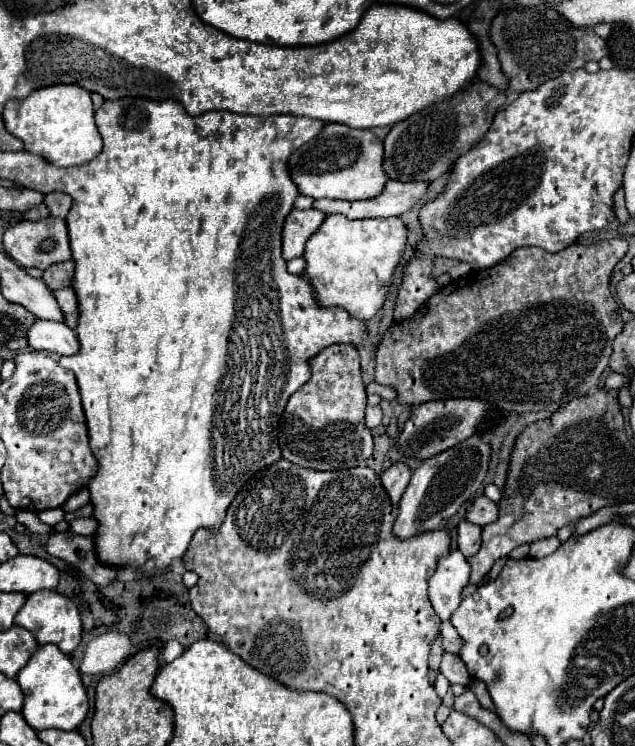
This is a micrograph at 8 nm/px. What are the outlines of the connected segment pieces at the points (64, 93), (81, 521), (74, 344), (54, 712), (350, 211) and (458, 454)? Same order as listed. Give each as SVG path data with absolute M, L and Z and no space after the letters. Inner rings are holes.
M54 84L34 90L24 100L4 104L4 124L8 132L24 140L24 150L44 156L56 166L78 166L96 158L102 150L102 138L94 122L92 98L78 84Z
M78 518L78 520L72 520L70 522L70 530L76 532L76 534L90 534L94 536L98 532L98 520L96 518Z
M36 320L34 326L28 330L28 346L38 352L60 354L60 356L74 356L78 354L78 338L72 328L62 322L50 320Z
M50 644L50 646L40 646L30 662L20 670L20 674L16 676L16 682L20 684L22 692L26 694L24 698L24 708L22 708L22 716L26 718L26 722L34 728L34 730L46 730L46 728L58 728L58 730L76 730L86 714L88 714L88 696L86 696L86 688L82 684L80 672L74 668L74 664L70 662L70 656L62 654L58 646Z
M388 180L382 194L370 200L316 200L314 208L326 214L344 214L350 220L358 218L390 218L402 216L420 200L426 200L430 182L396 182Z
M470 436L450 450L422 460L400 500L400 512L394 524L396 536L410 538L418 532L440 528L446 518L454 516L482 486L490 464L490 454L490 444L486 444L480 436Z

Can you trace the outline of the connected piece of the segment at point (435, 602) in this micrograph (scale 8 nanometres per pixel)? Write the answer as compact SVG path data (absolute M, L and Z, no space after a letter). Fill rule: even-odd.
M450 552L438 562L438 570L428 580L428 598L442 622L448 622L462 602L462 590L468 586L468 576L470 564L462 552Z

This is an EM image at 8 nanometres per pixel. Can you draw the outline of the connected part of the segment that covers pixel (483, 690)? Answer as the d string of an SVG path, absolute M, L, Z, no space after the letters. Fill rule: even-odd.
M478 680L472 681L471 684L472 690L474 691L480 705L483 706L484 708L494 711L495 707L488 693L486 684Z

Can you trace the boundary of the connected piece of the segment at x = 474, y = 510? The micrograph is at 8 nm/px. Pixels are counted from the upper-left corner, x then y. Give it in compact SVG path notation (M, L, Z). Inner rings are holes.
M480 496L468 508L466 520L470 520L472 524L478 524L480 528L484 528L484 524L492 524L494 520L498 520L498 506L492 500L488 500L486 496Z

